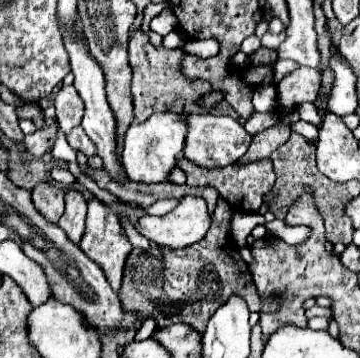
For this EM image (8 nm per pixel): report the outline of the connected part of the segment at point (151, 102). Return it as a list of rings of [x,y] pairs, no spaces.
[[[140,29],[134,33],[130,47],[128,47],[128,61],[132,67],[132,97],[134,97],[136,123],[144,123],[152,113],[158,113],[158,111],[214,113],[214,115],[230,115],[230,117],[242,121],[226,101],[220,101],[212,109],[200,107],[200,99],[204,97],[204,93],[212,93],[212,87],[206,81],[190,81],[190,79],[182,77],[182,73],[178,69],[182,55],[184,55],[184,51],[180,51],[180,49],[176,49],[174,53],[166,53],[162,47],[154,47]]]

